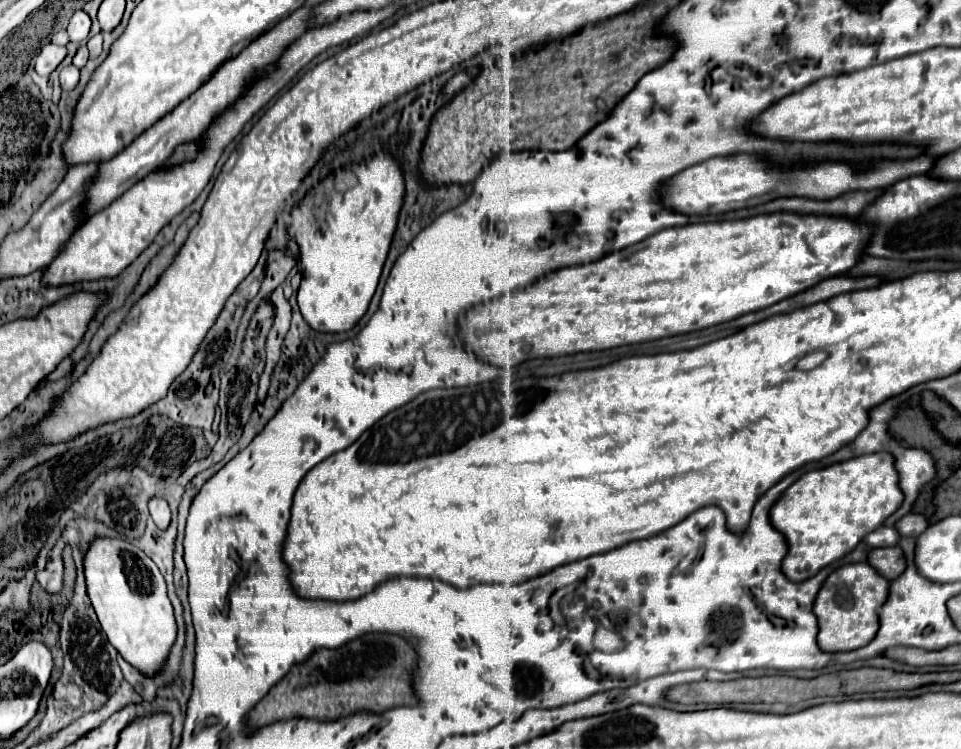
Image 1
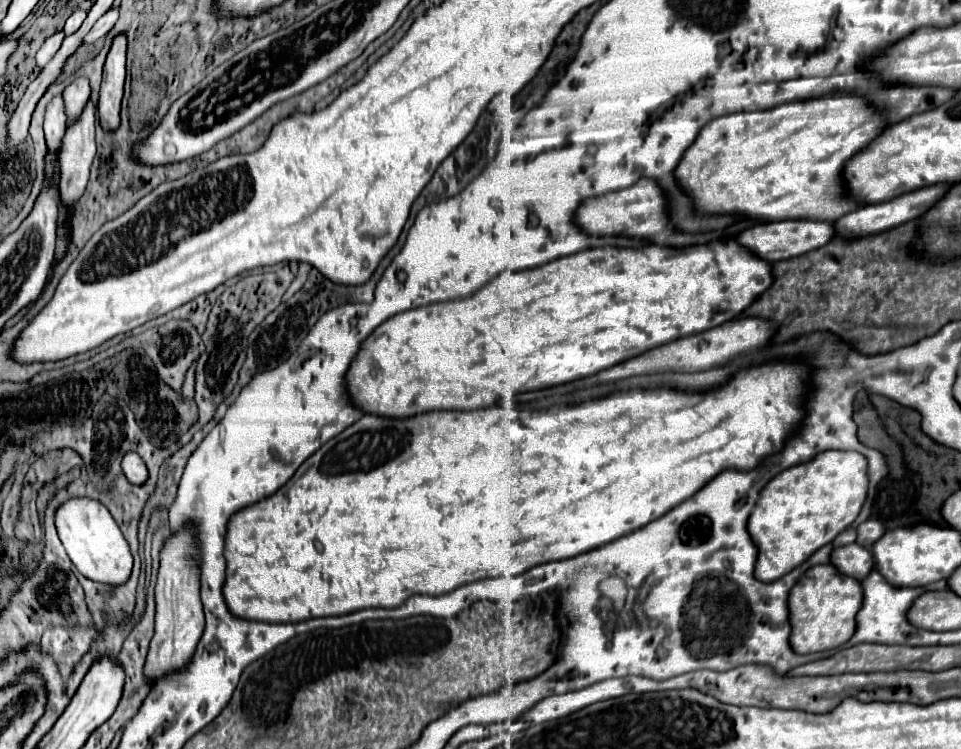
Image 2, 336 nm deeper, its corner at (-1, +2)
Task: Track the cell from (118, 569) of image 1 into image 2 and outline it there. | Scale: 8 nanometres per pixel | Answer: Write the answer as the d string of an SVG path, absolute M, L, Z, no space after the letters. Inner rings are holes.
M72 498L66 504L62 504L56 512L56 528L68 558L82 576L114 588L128 582L134 564L130 544L126 542L122 530L114 522L110 512L98 500Z

